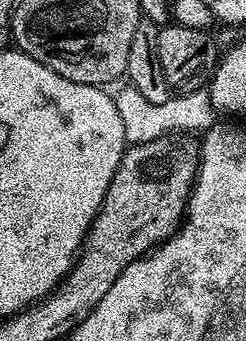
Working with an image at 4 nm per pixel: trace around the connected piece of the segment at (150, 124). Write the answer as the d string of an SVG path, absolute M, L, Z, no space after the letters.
M124 86L114 95L117 112L120 113L121 124L124 125L125 138L128 145L151 143L155 139L168 137L172 134L195 134L205 132L217 121L217 111L212 104L211 92L208 87L195 89L191 93L178 93L165 104L152 104L147 101L135 87Z

